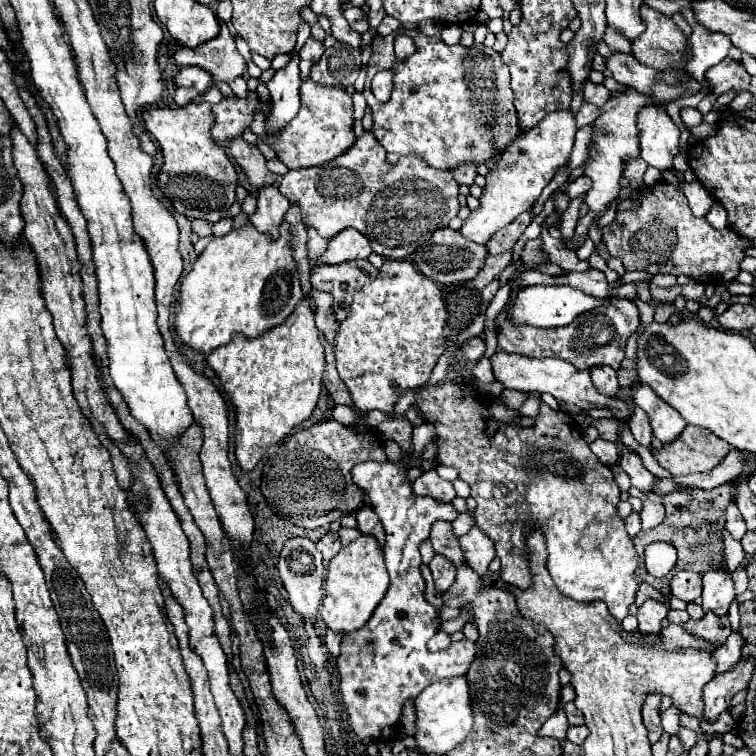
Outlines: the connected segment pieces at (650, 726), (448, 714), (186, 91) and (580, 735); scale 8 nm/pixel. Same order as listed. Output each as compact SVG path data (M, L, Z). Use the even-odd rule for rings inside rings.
M651 694L643 702L643 724L649 732L651 742L657 742L661 732L663 732L661 720L659 720L659 706L661 706L661 696L659 694Z
M453 676L439 680L425 688L415 702L417 708L417 748L425 754L437 752L447 754L453 750L465 736L471 732L473 726L473 710L471 710L471 694L469 694L469 680L467 676Z
M177 88L177 92L175 92L175 102L179 106L193 102L193 98L197 98L197 92L193 92L193 88Z
M569 726L569 730L567 730L567 738L571 742L579 744L579 746L585 742L587 736L589 736L589 728L587 726Z

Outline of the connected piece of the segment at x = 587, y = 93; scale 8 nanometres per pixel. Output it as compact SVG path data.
M585 80L583 84L585 84L583 86L583 98L585 98L585 102L589 102L593 106L603 106L605 100L609 98L609 90L603 84L593 84L589 80Z

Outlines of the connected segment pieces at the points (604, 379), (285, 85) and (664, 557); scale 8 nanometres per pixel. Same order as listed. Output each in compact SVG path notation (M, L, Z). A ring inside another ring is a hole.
M593 366L591 378L593 378L593 384L595 384L597 392L601 392L605 396L615 396L617 394L619 384L617 384L617 376L615 376L613 368L609 368L609 366Z
M297 54L291 56L285 68L275 72L275 76L267 82L267 88L271 92L271 110L265 122L265 130L275 130L277 134L299 112L301 80L297 76Z
M657 541L645 548L645 566L647 572L655 578L661 578L665 570L671 570L677 560L677 550L667 542Z

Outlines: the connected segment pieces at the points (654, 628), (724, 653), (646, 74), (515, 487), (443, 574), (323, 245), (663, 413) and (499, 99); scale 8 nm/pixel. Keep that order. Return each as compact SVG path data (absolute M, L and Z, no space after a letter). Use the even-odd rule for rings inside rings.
M647 600L643 606L637 610L637 620L639 620L639 632L641 634L653 634L661 630L661 620L667 614L665 602L659 600Z
M731 632L731 636L725 640L725 644L721 644L719 648L715 648L711 652L713 660L715 660L715 672L727 672L733 668L733 664L737 664L737 660L741 660L741 646L743 646L743 638L735 632Z
M613 50L611 56L605 58L605 66L619 84L633 86L641 92L647 92L649 88L653 88L653 96L661 96L663 100L673 100L673 96L681 92L681 88L675 90L675 88L665 88L665 84L657 84L657 70L645 64L639 64L633 54Z
M449 370L447 378L437 386L423 388L415 398L415 404L421 408L425 420L437 424L439 464L453 466L459 472L459 478L471 486L471 496L477 500L477 508L473 512L475 524L479 530L487 532L495 544L495 556L501 560L503 582L523 588L531 584L525 560L525 536L531 530L531 524L535 524L545 534L549 552L547 570L557 588L573 600L603 600L613 618L621 622L627 616L629 606L635 602L635 568L639 556L633 548L631 536L625 530L623 518L617 514L621 490L613 478L613 472L591 452L573 416L563 410L553 410L541 402L533 428L517 428L515 422L507 426L499 424L497 434L489 440L485 436L485 420L491 418L487 412L487 402L475 398L473 386L457 382L457 374L453 370Z
M435 554L433 556L433 560L429 562L429 568L431 568L433 580L435 580L437 592L445 592L453 584L455 574L457 574L457 568L451 564L451 560L447 560L441 554Z
M307 228L307 258L309 258L311 268L315 268L319 264L319 258L327 250L327 246L329 246L327 238L321 238L317 234L317 230Z
M639 386L633 396L633 402L647 412L653 434L663 444L675 440L687 426L685 420L681 420L681 414L675 408L669 408L669 404L665 404L649 386Z
M407 28L395 30L385 38L375 36L373 56L369 60L369 72L363 96L367 100L367 106L373 110L373 136L387 150L387 160L391 164L397 164L403 156L415 154L421 160L425 160L429 166L439 170L453 170L461 164L479 166L499 156L509 144L513 144L521 136L519 118L513 106L513 90L509 86L509 70L505 68L501 54L495 52L493 48L487 48L485 44L473 44L469 48L461 44L447 46L439 36L429 38L419 30L407 30ZM399 34L407 34L415 42L415 52L405 60L397 60L393 54L393 40ZM373 66L379 66L383 70L395 68L393 76L395 86L389 102L379 102L371 92Z

